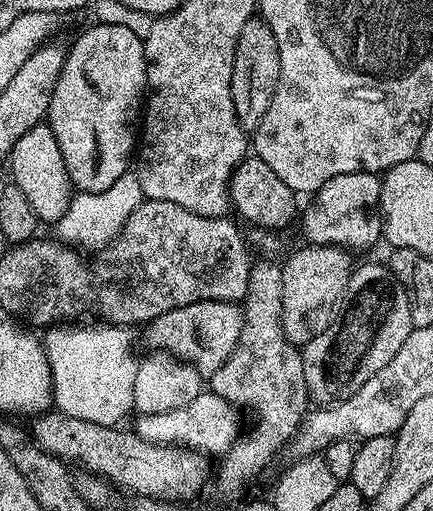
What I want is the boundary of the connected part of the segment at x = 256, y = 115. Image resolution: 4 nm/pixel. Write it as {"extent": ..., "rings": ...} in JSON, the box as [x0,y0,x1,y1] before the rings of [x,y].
{"extent":[230,19,279,130],"rings":[[[250,19],[238,34],[234,70],[230,78],[230,98],[234,98],[234,114],[238,114],[238,122],[243,128],[255,130],[260,125],[279,81],[278,42],[274,42],[274,34],[265,20]]]}

